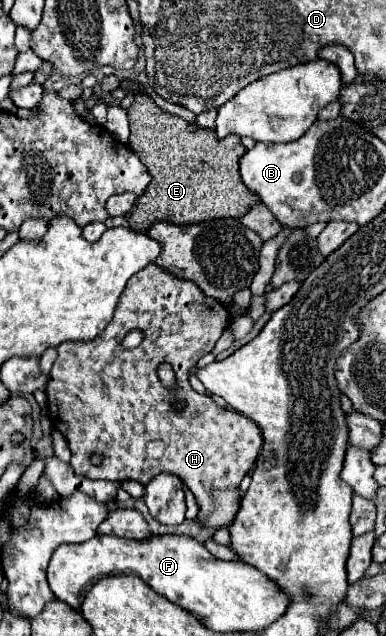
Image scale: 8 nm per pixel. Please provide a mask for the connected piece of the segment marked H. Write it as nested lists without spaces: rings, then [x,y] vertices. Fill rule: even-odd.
[[[150,264],[130,278],[130,284],[126,284],[118,300],[118,308],[104,332],[100,332],[86,344],[78,344],[76,340],[60,344],[58,358],[50,370],[50,380],[46,386],[48,418],[70,446],[70,464],[74,472],[92,480],[136,480],[140,484],[148,484],[148,480],[152,480],[160,472],[170,472],[184,480],[184,484],[192,490],[198,504],[196,522],[210,528],[228,528],[234,522],[240,504],[238,486],[260,454],[262,434],[250,418],[228,408],[218,408],[210,396],[194,392],[188,382],[192,366],[196,366],[196,362],[204,354],[212,352],[226,326],[228,312],[222,302],[208,298],[190,280],[176,278],[170,272],[164,272],[160,266]],[[130,330],[140,330],[144,334],[140,346],[134,350],[126,350],[122,346],[122,340]],[[162,362],[174,368],[176,388],[162,386],[158,378],[158,366]],[[174,398],[184,398],[186,412],[178,414],[172,408]],[[154,440],[164,444],[164,452],[160,458],[148,456],[148,444]],[[92,452],[104,454],[100,466],[94,466],[90,462]]]

